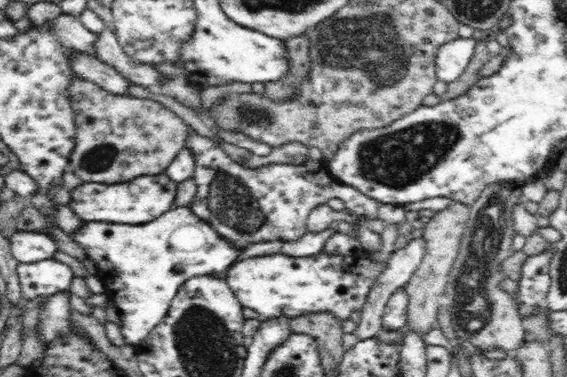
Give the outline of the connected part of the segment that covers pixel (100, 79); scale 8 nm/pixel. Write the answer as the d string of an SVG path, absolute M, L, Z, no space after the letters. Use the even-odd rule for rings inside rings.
M71 53L69 64L77 77L92 81L103 90L119 95L127 96L130 81L121 75L113 66L101 61L93 55L86 53Z

